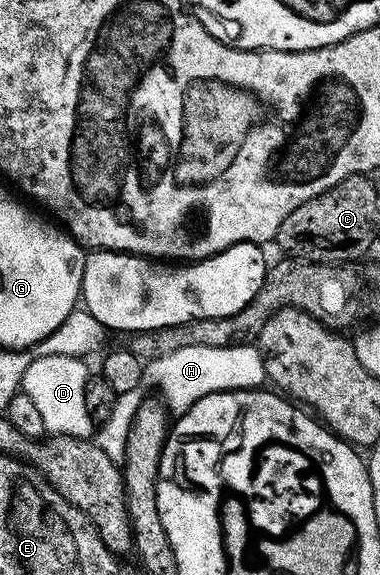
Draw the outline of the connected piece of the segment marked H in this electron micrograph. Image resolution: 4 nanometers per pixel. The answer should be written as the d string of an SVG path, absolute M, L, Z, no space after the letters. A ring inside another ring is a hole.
M198 345L178 348L166 356L149 359L144 365L141 385L146 388L159 386L161 399L167 409L173 415L179 416L189 410L202 396L215 393L217 386L223 386L225 390L255 389L261 387L266 379L264 358L257 345L236 345L226 348Z

